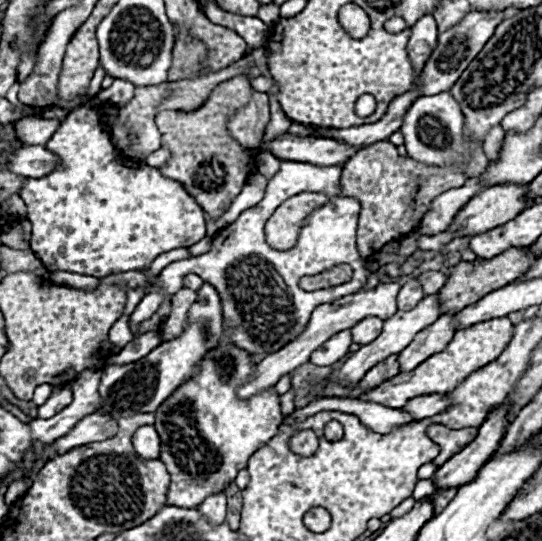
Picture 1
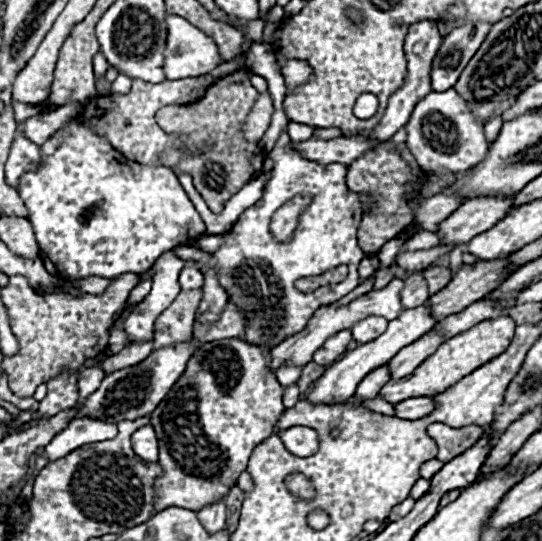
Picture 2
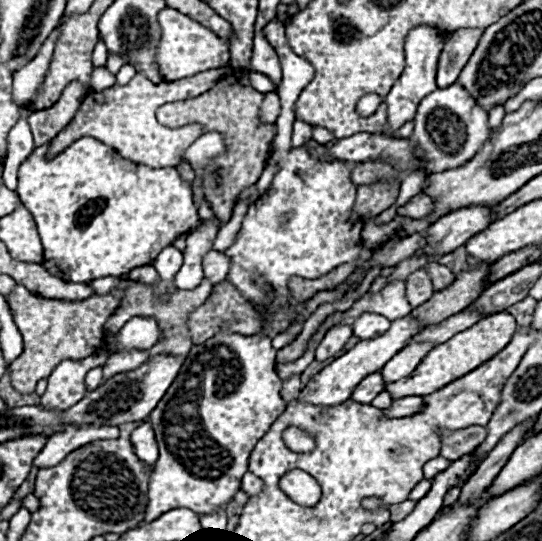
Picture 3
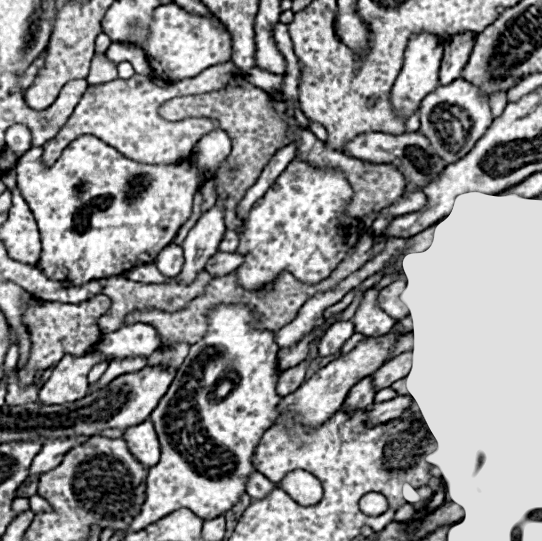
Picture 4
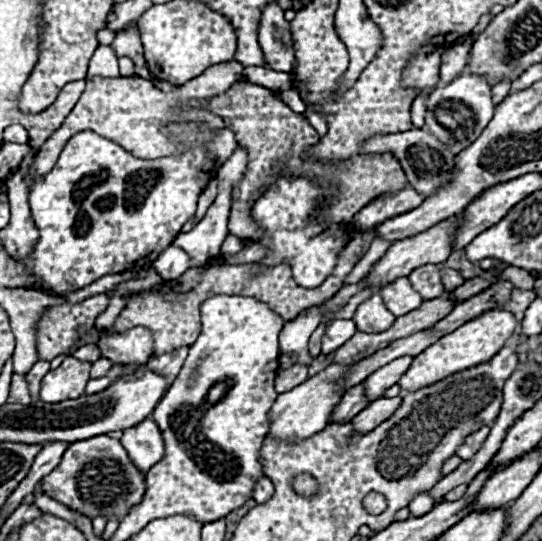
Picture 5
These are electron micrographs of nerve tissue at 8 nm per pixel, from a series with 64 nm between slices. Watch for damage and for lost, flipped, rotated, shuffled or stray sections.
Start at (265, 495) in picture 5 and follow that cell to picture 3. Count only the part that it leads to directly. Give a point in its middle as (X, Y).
(252, 485)

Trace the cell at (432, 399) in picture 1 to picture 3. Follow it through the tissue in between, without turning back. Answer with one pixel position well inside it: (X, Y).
(405, 407)

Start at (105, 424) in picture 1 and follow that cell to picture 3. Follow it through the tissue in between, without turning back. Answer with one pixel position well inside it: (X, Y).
(59, 446)

